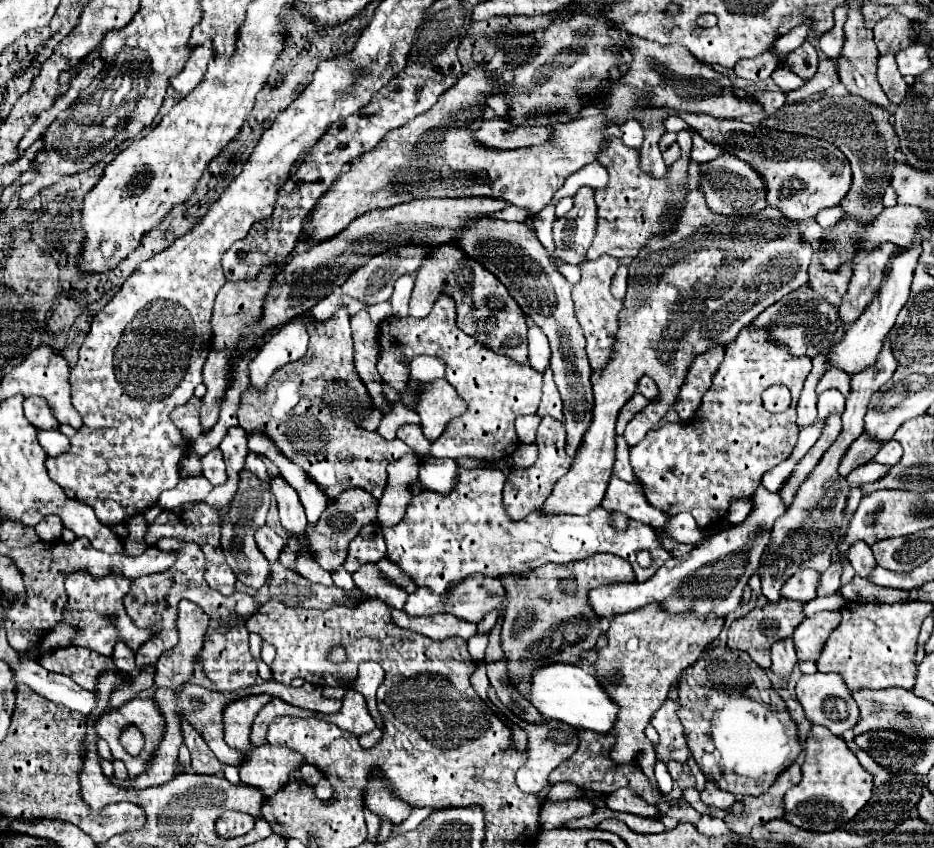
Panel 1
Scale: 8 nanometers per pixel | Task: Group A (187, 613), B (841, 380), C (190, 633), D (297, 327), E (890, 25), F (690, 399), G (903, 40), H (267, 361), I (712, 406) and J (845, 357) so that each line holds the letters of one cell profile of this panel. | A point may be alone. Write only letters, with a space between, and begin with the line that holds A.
A C
B
D H
E G
F
I
J

